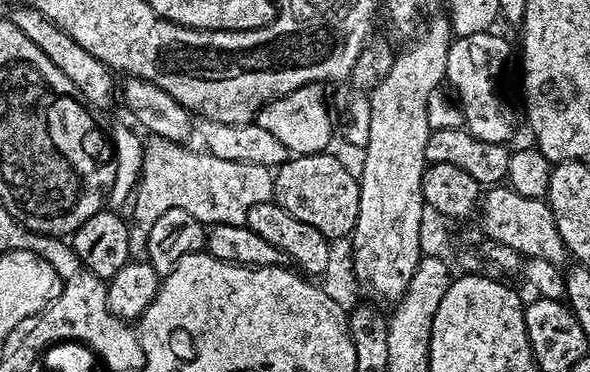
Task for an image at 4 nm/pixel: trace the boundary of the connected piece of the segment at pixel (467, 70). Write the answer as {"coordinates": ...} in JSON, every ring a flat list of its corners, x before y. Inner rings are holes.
{"coordinates":[[497,31,481,32,457,37,450,45,448,52,448,62,446,63,446,80,452,84,452,89,457,96,465,116,465,128,476,138,484,142,496,142,506,144,514,136,514,120,510,117,510,108,506,105,506,100,502,97,502,92,498,89,498,75,502,72,502,64,498,60,506,60,510,56,510,44,502,36,497,36]]}

